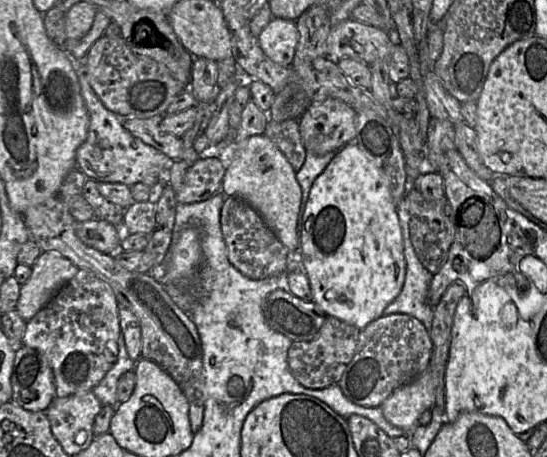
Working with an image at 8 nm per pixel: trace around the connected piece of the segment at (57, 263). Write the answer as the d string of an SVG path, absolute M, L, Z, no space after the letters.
M41 252L33 264L28 281L21 285L16 311L28 322L78 272L70 260L58 253Z

